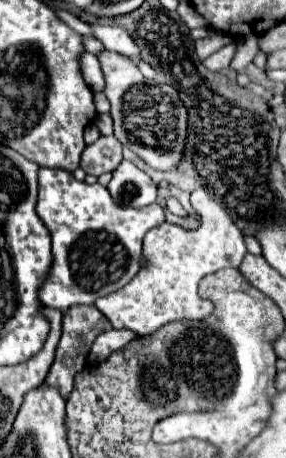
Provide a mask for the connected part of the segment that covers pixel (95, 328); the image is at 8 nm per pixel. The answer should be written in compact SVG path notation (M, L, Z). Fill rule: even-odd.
M81 305L81 307L71 307L65 315L63 315L63 335L61 341L57 345L55 351L55 361L47 373L47 383L57 387L61 391L61 395L67 399L69 391L73 389L73 379L75 375L85 367L87 363L87 355L91 351L91 345L95 341L95 337L103 331L111 329L111 323L107 321L105 315L101 315L101 311L95 305Z

